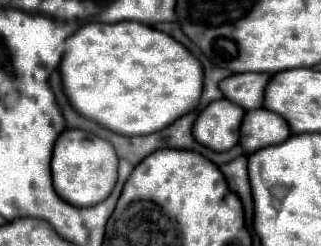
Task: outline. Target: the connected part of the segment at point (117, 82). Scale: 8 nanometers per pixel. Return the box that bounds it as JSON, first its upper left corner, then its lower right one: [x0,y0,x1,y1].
[60,22,202,136]

